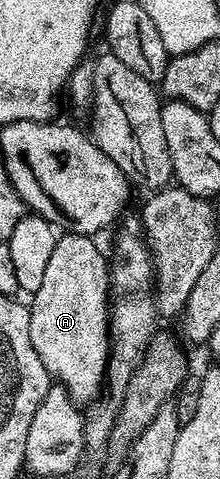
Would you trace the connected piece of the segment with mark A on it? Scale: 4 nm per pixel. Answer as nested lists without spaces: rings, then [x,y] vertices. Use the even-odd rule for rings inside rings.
[[[82,233],[60,236],[53,255],[49,255],[41,287],[37,287],[29,301],[33,351],[37,351],[47,372],[67,388],[77,403],[91,403],[100,396],[107,375],[107,353],[111,349],[109,261],[91,241],[94,240]]]

